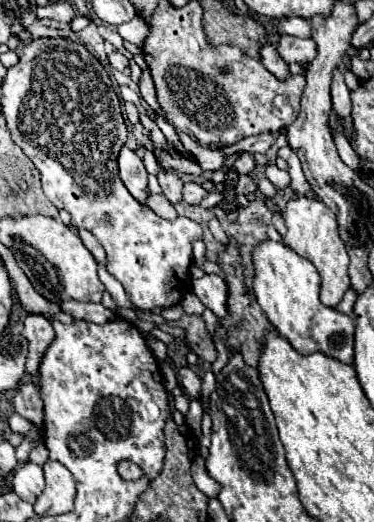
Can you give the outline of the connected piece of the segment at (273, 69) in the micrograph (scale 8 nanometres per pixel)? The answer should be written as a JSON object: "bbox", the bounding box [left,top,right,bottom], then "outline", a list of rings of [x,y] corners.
{"bbox":[261,45,291,81],"outline":[[[263,45],[261,49],[261,63],[265,65],[265,69],[275,75],[279,81],[285,81],[291,73],[289,73],[289,65],[279,57],[277,47],[275,45]]]}

